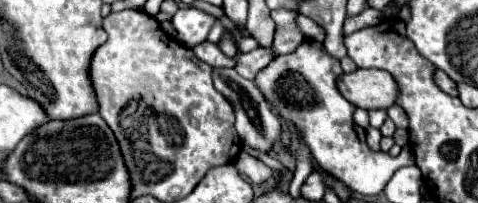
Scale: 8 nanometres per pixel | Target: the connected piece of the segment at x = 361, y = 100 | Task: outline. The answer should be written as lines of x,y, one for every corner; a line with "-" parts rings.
356,69
354,73
344,73
338,81
340,85
340,93
356,107
362,107
362,109
388,109
392,105
396,105
396,97
400,93
396,81
392,75
388,75
386,71
380,71
380,69

